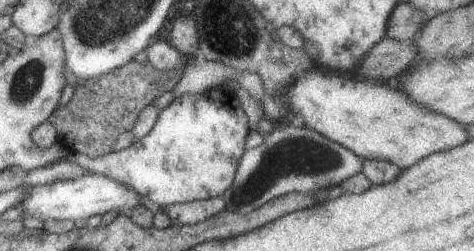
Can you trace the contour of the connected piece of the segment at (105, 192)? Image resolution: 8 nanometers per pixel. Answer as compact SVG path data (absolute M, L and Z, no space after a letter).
M85 174L77 180L64 180L51 182L51 184L39 184L27 192L23 202L25 218L34 217L40 220L51 219L68 219L82 223L83 220L97 216L97 214L107 214L107 212L118 213L118 215L129 214L141 204L141 195L135 188L123 184L118 180L99 174Z

